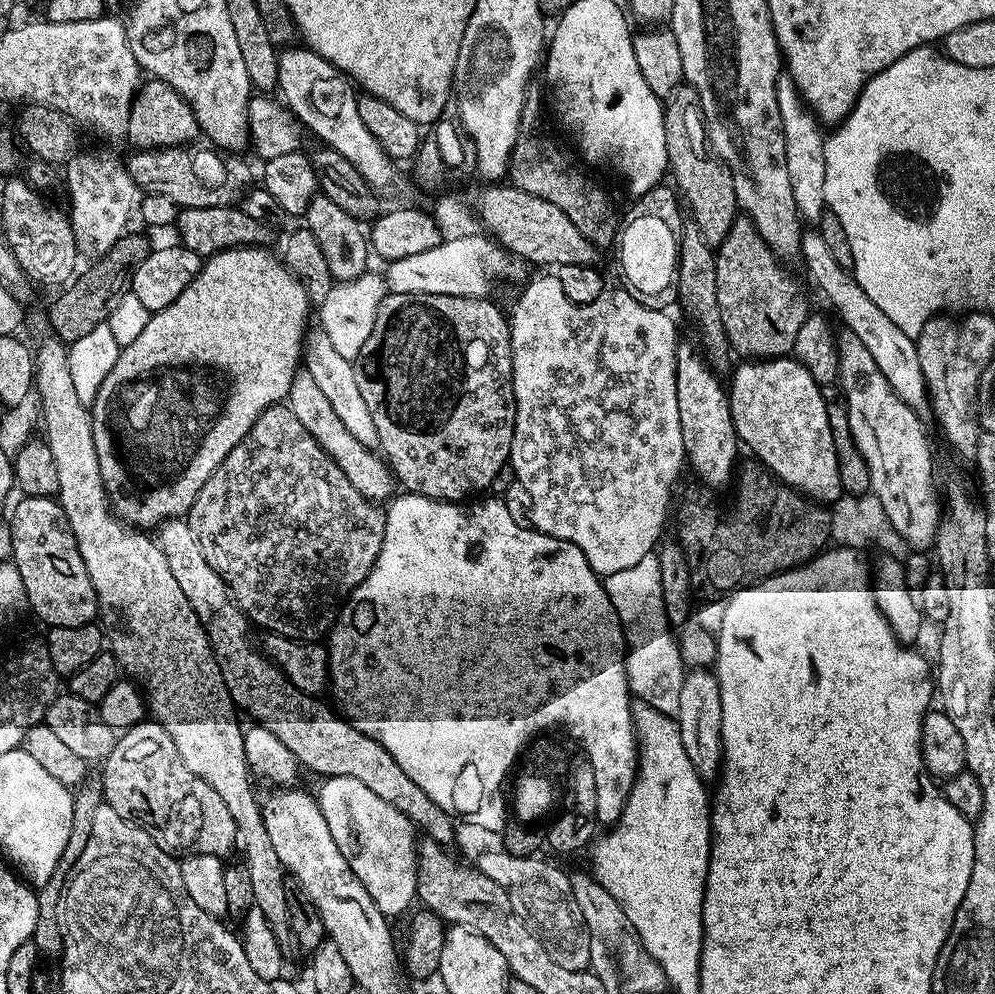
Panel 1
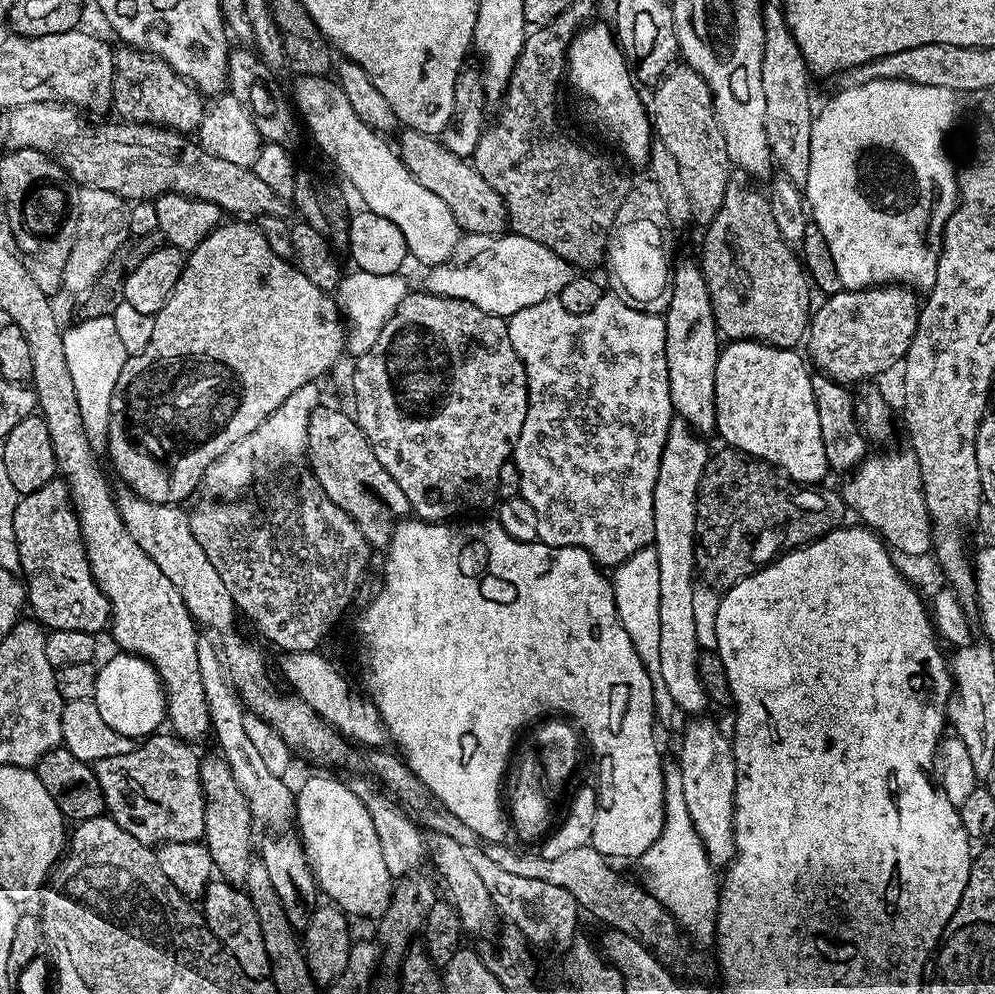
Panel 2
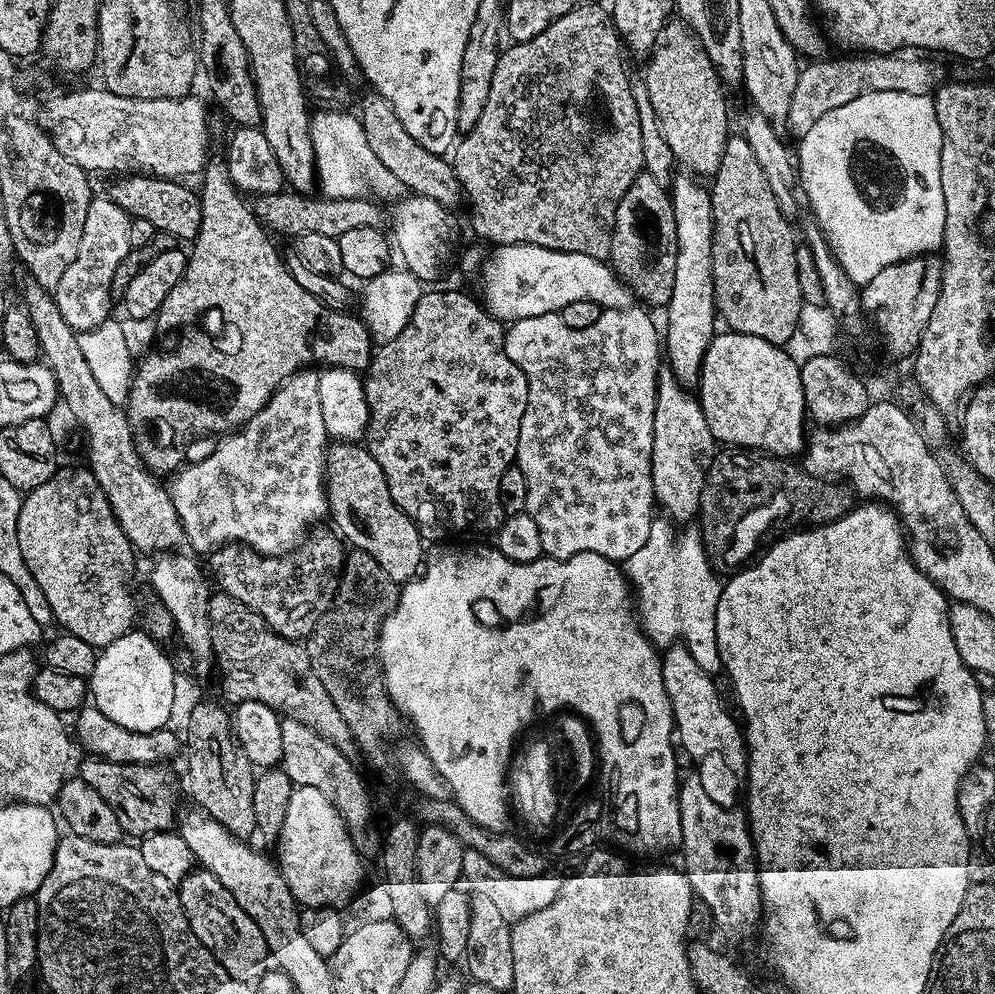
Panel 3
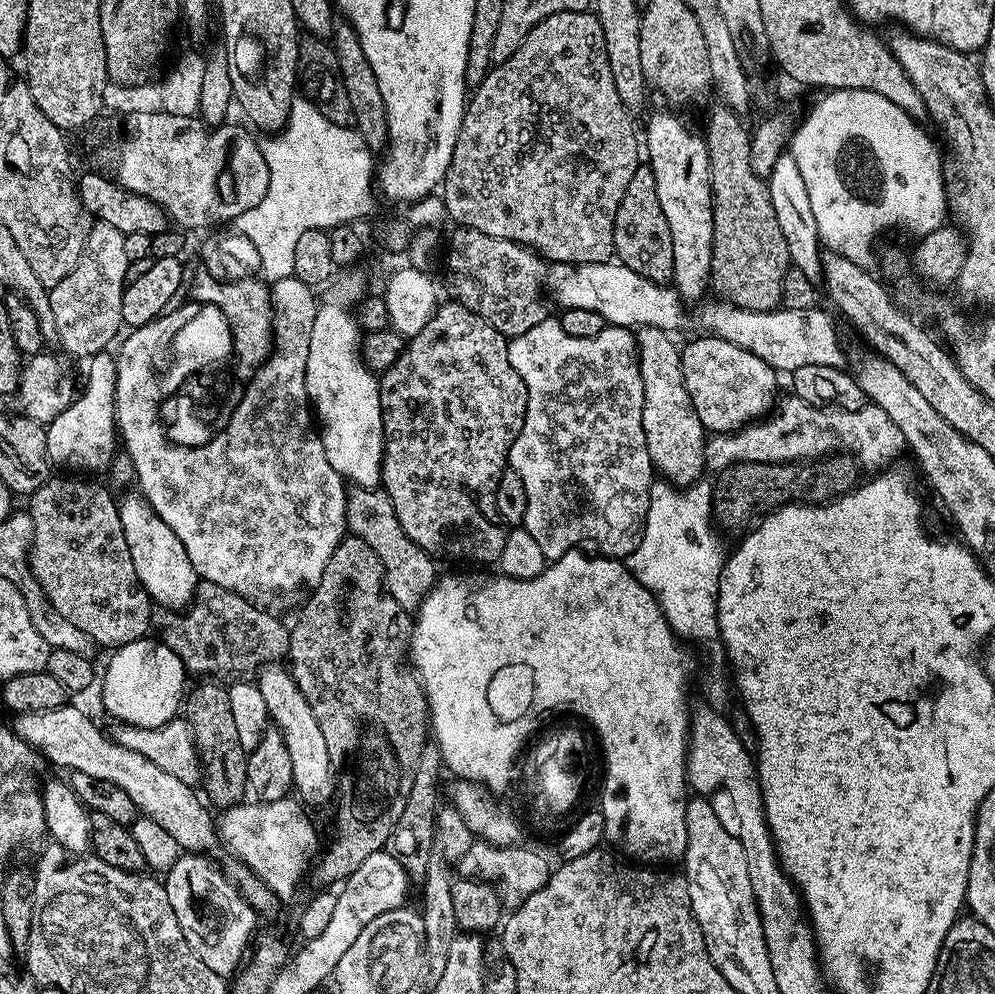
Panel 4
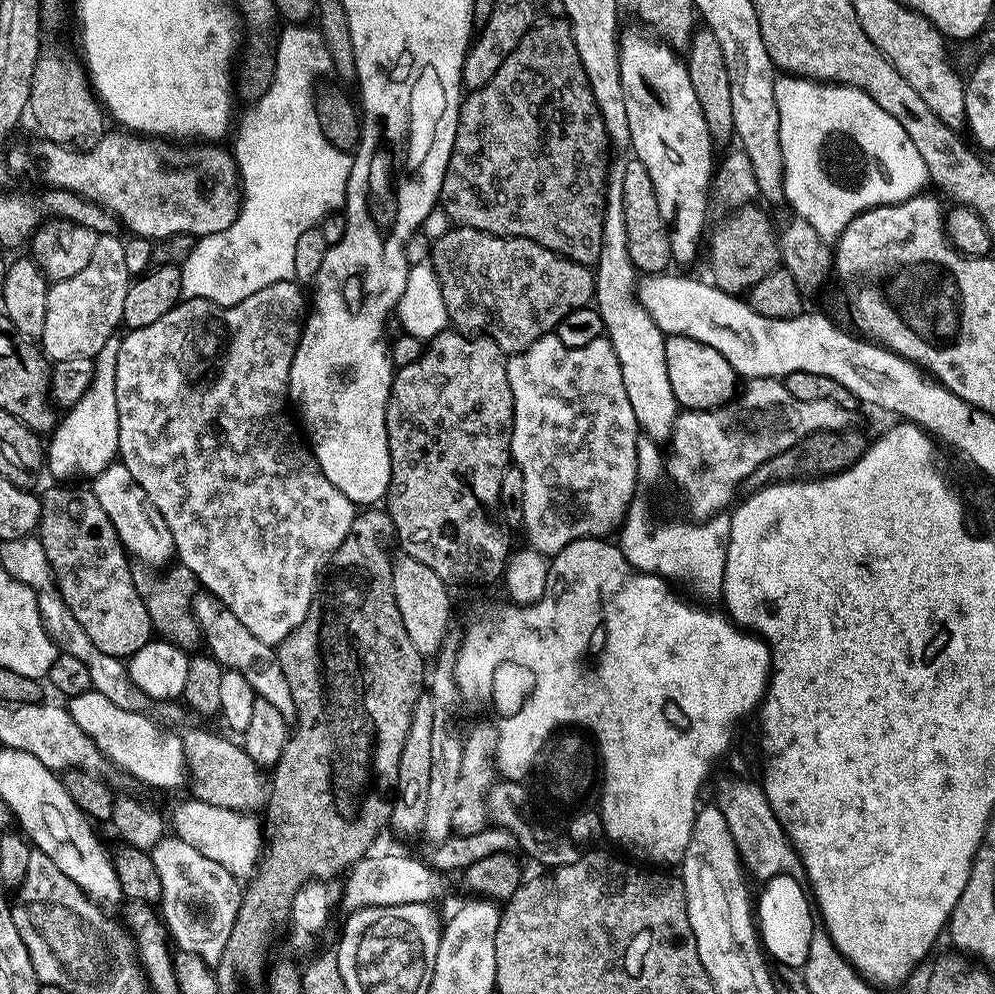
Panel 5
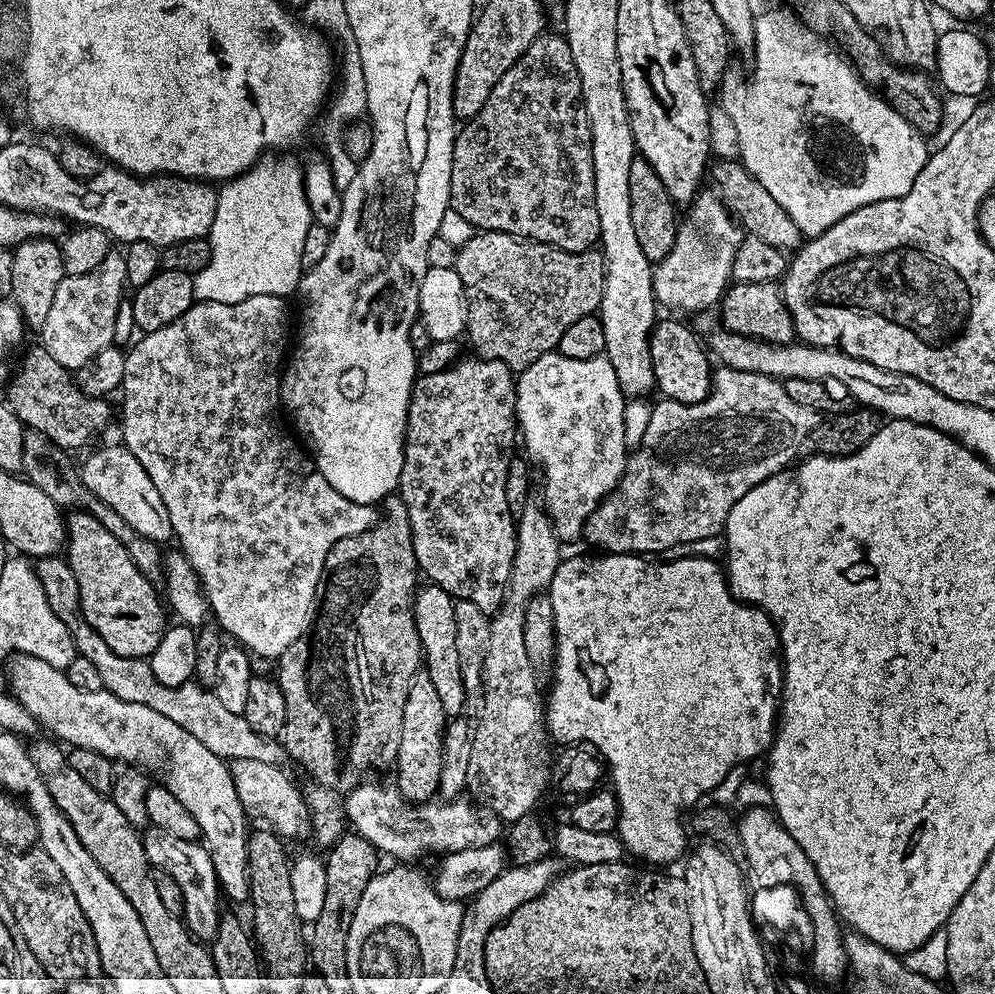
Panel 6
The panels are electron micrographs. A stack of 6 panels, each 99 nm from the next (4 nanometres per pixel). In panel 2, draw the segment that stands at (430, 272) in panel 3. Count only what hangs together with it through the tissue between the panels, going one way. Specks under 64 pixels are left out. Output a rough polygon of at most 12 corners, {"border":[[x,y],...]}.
{"border":[[300,76],[307,135],[413,261],[452,257],[462,231],[328,76]]}

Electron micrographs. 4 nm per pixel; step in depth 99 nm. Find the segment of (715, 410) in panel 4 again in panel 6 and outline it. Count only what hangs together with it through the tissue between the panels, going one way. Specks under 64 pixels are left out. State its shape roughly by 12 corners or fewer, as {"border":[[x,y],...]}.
{"border":[[661,319],[650,352],[656,388],[683,404],[712,390],[714,364],[684,324]]}

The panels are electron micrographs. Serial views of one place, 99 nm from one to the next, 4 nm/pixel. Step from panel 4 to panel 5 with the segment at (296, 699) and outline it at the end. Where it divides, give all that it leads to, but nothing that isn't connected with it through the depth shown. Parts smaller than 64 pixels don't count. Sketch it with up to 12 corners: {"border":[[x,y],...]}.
{"border":[[213,592],[191,603],[211,655],[240,672],[290,722],[280,653],[254,638]]}

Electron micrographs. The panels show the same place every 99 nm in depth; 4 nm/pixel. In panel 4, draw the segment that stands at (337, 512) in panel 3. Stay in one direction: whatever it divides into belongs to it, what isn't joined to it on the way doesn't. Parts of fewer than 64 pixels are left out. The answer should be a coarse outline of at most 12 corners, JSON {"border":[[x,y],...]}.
{"border":[[353,487],[347,531],[384,567],[385,588],[415,613],[438,579],[387,492]]}

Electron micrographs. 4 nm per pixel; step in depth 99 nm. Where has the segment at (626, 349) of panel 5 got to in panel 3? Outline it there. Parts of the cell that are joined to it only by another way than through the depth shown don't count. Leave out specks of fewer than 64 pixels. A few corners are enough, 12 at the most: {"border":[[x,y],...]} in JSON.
{"border":[[671,371],[656,380],[652,495],[697,519],[718,441]]}

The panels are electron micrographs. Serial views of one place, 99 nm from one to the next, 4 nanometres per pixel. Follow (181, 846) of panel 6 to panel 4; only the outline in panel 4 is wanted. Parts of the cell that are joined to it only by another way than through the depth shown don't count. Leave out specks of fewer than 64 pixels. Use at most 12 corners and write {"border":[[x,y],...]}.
{"border":[[204,854],[162,883],[190,950],[232,978],[258,913]]}

